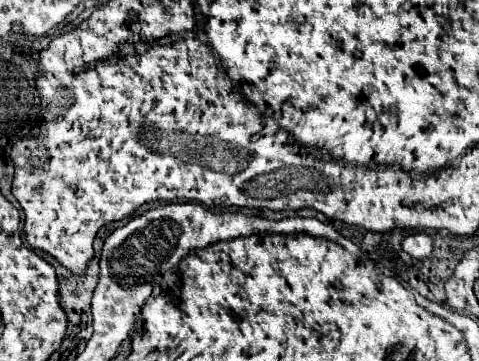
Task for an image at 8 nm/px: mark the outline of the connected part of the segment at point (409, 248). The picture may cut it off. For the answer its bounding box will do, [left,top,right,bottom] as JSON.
[402,233,432,259]

